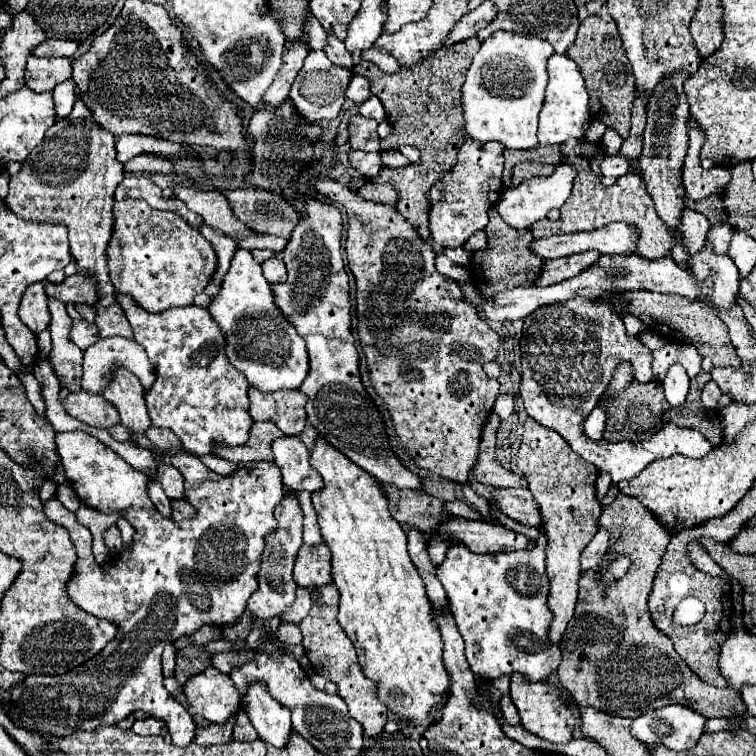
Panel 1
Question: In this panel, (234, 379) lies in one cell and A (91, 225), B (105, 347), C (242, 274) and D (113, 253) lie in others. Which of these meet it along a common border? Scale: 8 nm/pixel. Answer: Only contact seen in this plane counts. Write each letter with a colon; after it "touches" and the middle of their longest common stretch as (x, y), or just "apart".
A: touches (125, 315)
B: touches (154, 374)
C: touches (224, 346)
D: touches (150, 311)

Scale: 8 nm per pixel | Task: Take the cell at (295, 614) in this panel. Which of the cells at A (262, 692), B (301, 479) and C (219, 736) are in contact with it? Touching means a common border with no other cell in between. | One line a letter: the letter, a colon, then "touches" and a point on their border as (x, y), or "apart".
A: apart
B: apart
C: apart

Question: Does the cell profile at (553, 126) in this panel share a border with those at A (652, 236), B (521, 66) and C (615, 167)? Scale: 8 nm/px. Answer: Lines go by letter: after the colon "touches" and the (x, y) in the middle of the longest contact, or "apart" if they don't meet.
A: touches (571, 138)
B: touches (544, 98)
C: apart

